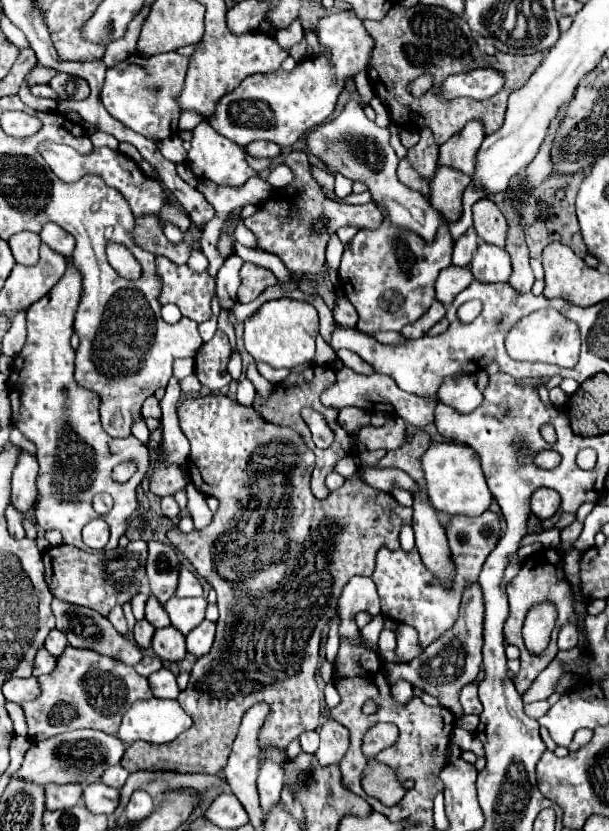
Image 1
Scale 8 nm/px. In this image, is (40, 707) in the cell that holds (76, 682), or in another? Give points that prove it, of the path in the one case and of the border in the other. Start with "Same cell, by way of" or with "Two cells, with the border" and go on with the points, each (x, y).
Same cell, by way of (55, 688)

